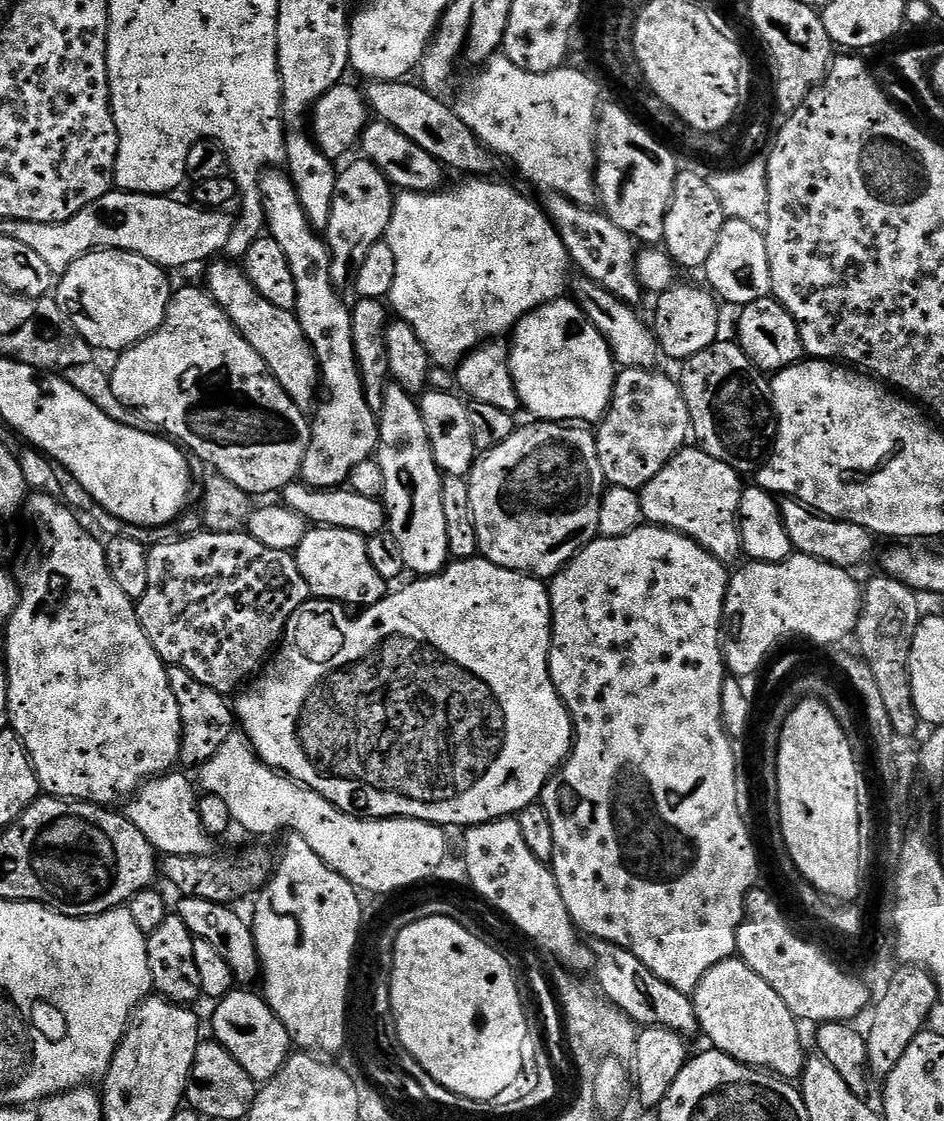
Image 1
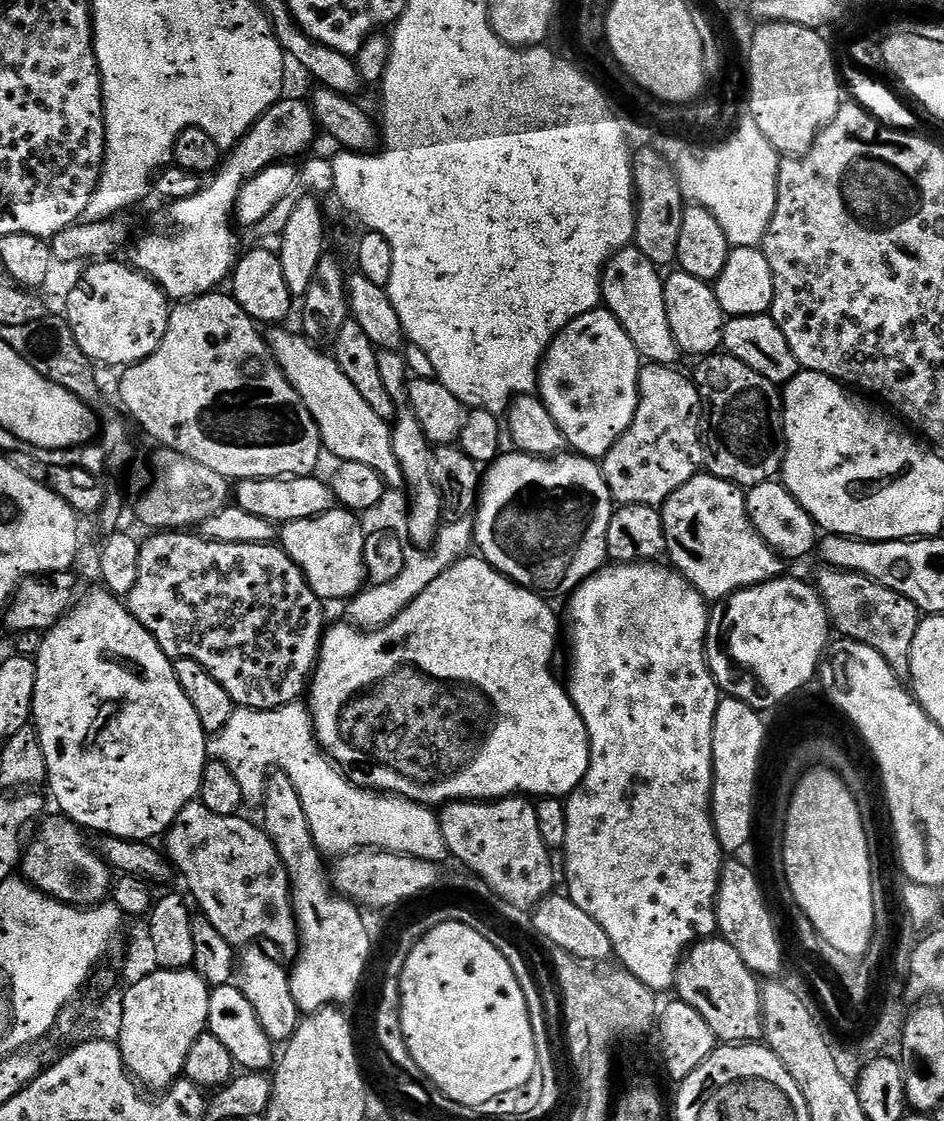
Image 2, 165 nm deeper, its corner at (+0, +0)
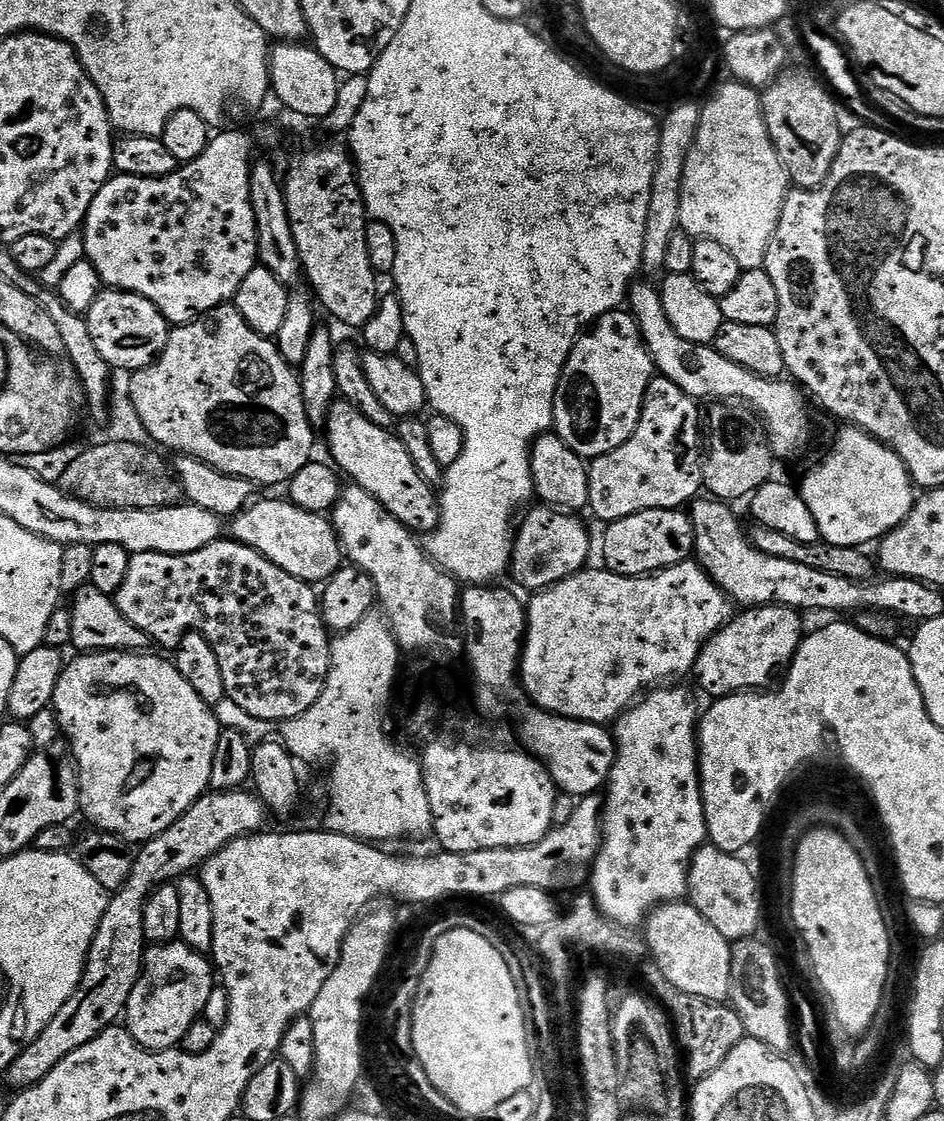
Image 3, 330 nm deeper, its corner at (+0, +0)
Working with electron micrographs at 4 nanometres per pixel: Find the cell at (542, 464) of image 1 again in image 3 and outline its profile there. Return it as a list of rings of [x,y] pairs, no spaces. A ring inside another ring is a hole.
[[[551,506],[529,507],[524,521],[519,521],[512,541],[512,563],[510,576],[513,576],[524,588],[543,590],[553,588],[558,582],[585,571],[588,551],[592,544],[588,541],[588,532],[576,514],[557,510]]]

